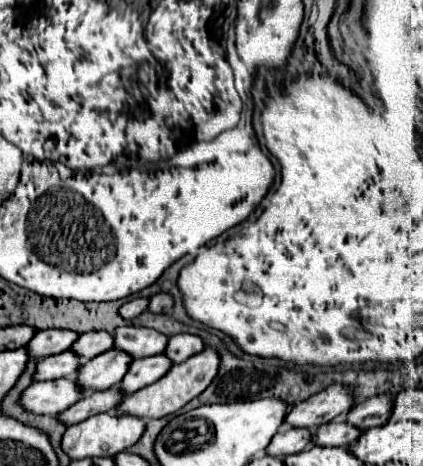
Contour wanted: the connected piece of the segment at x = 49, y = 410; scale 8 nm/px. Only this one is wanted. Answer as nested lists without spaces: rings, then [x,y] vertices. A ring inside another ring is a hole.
[[[55,379],[31,383],[19,397],[19,405],[35,415],[57,415],[79,401],[83,393],[75,387],[75,379]]]

